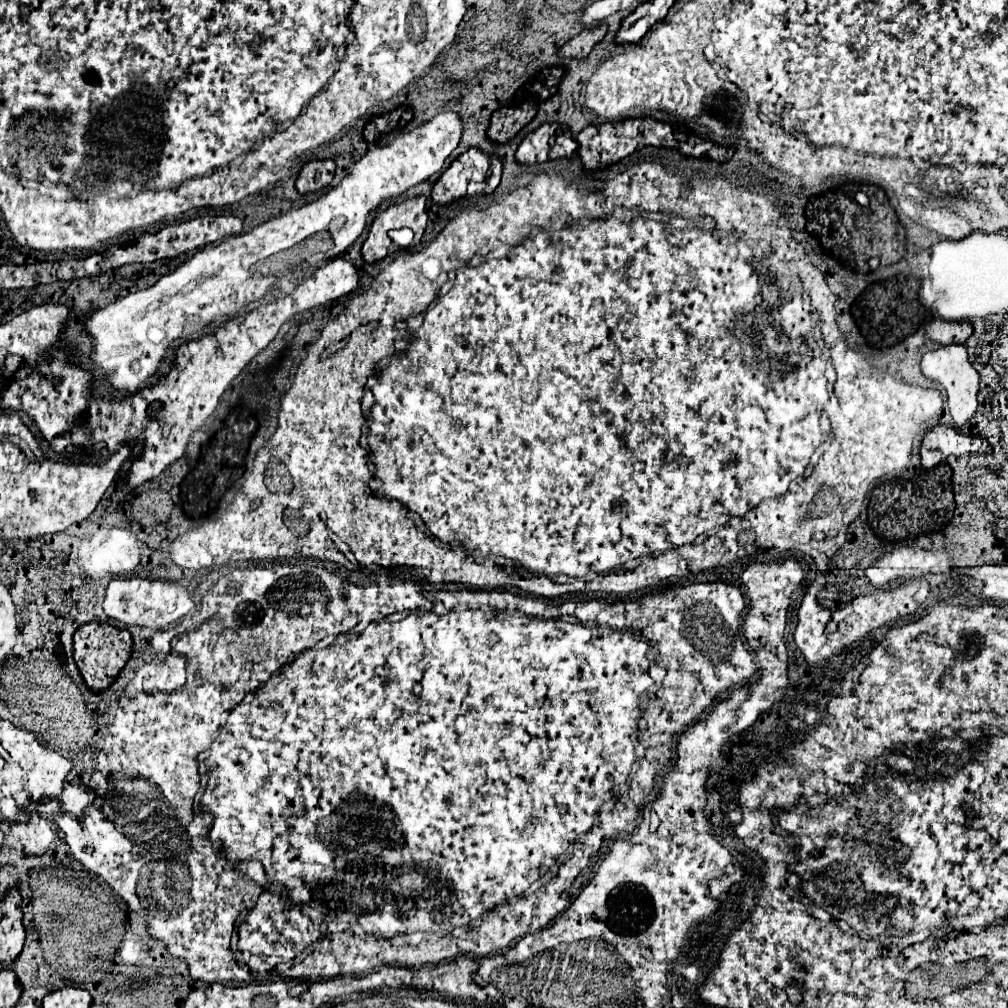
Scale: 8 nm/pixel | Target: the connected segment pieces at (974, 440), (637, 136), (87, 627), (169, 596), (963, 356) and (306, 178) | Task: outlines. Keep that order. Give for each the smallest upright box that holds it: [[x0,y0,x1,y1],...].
[[920,424,990,470],[578,118,664,170],[74,622,132,692],[102,578,196,630],[922,344,980,426],[296,160,336,194]]

